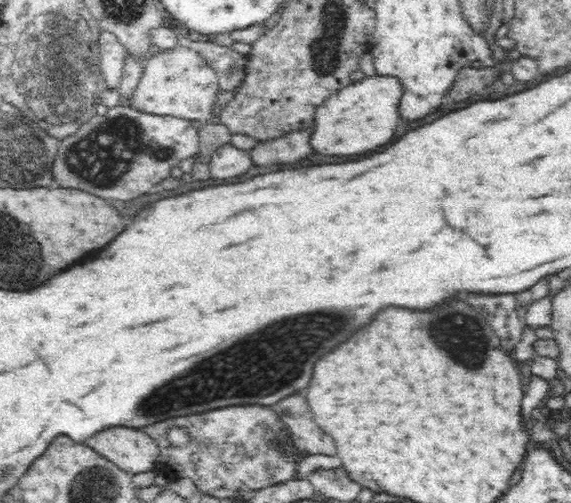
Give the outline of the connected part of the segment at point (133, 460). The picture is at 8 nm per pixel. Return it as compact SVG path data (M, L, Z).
M109 428L95 434L85 444L131 475L158 470L158 444L141 430Z

